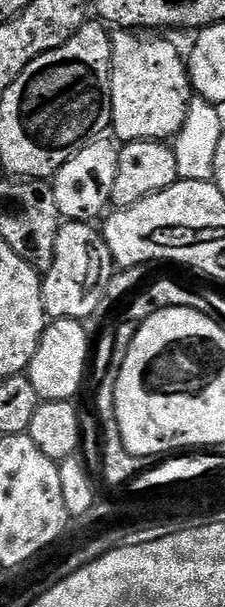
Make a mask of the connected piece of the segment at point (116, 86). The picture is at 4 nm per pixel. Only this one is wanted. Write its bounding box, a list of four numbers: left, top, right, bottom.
[110,30,194,141]

